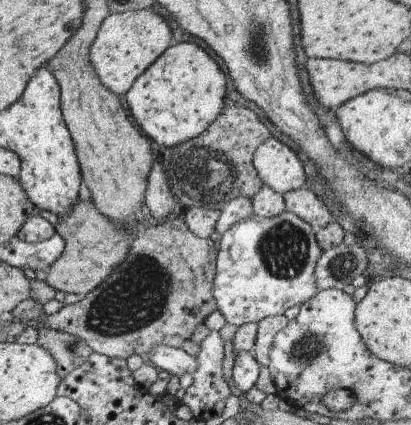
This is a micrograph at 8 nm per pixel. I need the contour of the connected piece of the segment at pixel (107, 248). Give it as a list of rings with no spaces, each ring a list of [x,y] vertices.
[[[79,199],[67,215],[59,216],[55,229],[64,239],[65,247],[61,257],[46,271],[46,283],[67,294],[87,295],[101,285],[127,259],[133,241],[127,228],[115,227],[111,219],[98,212],[93,199]]]

